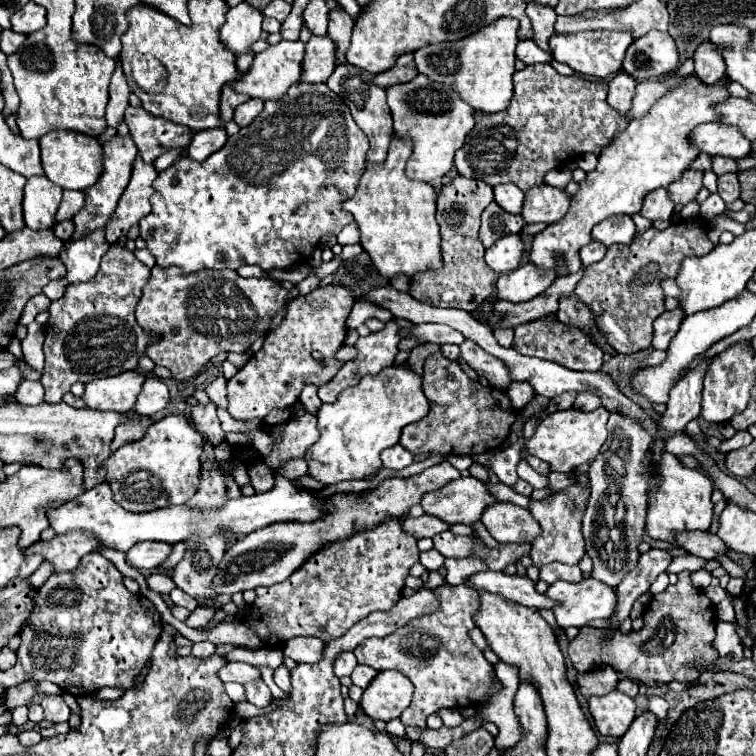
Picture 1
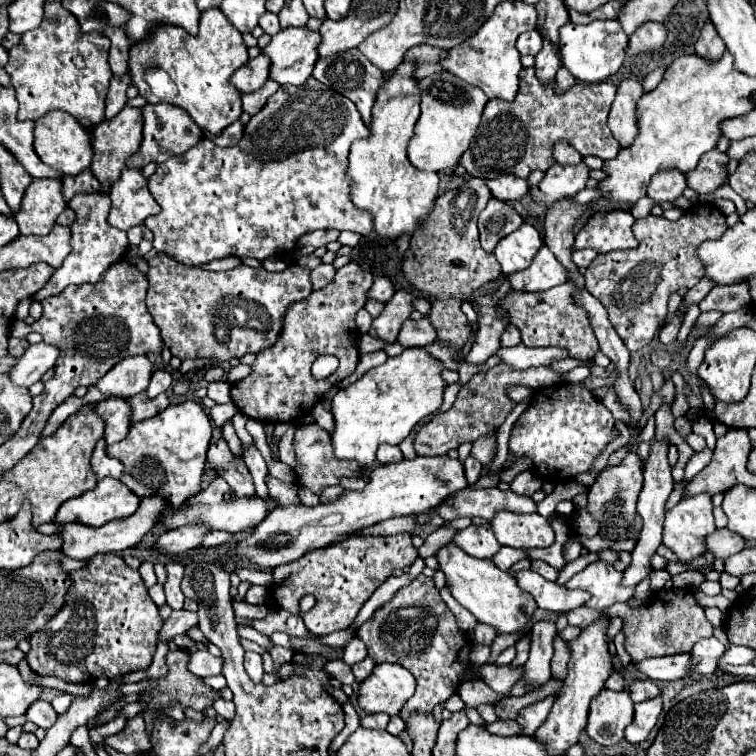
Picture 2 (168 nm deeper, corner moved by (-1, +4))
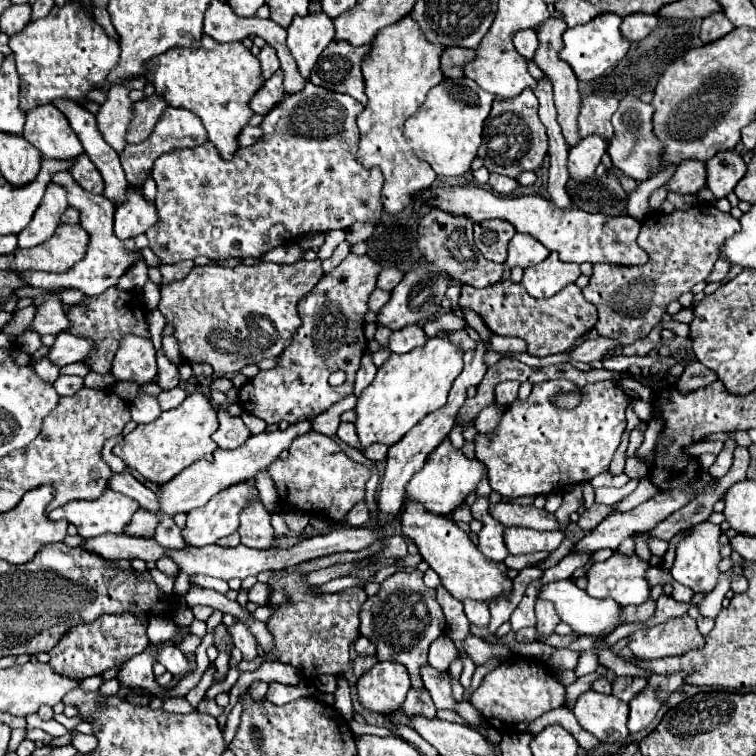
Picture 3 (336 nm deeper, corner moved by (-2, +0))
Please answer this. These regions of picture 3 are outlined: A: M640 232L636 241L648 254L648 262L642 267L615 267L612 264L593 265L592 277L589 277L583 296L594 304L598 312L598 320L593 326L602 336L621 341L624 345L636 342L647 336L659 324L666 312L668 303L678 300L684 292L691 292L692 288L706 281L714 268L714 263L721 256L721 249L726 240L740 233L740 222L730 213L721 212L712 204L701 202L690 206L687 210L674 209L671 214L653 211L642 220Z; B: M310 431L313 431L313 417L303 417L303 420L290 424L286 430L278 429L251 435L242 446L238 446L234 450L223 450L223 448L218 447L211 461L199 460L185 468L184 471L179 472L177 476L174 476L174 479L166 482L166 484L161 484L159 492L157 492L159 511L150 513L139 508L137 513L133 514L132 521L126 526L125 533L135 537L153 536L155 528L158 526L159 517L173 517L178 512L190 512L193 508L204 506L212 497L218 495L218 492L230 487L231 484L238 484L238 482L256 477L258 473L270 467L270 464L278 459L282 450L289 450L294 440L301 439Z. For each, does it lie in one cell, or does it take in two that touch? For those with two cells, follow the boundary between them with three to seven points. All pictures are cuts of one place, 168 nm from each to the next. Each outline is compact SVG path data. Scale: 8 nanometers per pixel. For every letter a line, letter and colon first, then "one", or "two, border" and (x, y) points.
A: one
B: one

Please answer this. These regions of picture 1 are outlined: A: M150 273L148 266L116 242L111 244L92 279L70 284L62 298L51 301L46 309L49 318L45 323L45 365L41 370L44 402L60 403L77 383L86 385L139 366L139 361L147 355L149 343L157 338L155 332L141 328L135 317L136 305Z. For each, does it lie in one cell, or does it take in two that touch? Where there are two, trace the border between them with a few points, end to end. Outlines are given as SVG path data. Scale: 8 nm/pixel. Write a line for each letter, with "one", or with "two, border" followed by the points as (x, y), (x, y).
A: one

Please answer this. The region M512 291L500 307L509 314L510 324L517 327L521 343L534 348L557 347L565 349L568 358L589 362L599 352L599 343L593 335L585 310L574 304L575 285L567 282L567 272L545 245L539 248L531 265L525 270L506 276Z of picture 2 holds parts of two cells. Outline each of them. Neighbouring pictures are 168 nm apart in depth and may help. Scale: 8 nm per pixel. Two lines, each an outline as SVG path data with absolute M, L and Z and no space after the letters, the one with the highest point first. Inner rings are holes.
M545 245L539 248L531 265L525 270L506 276L512 290L520 292L543 292L567 281L567 272L555 255Z
M564 282L560 286L548 288L543 292L520 292L512 290L500 307L509 314L510 324L517 327L521 335L521 343L534 348L557 347L565 349L568 358L581 362L589 362L599 352L599 343L593 335L585 310L574 304L575 285Z

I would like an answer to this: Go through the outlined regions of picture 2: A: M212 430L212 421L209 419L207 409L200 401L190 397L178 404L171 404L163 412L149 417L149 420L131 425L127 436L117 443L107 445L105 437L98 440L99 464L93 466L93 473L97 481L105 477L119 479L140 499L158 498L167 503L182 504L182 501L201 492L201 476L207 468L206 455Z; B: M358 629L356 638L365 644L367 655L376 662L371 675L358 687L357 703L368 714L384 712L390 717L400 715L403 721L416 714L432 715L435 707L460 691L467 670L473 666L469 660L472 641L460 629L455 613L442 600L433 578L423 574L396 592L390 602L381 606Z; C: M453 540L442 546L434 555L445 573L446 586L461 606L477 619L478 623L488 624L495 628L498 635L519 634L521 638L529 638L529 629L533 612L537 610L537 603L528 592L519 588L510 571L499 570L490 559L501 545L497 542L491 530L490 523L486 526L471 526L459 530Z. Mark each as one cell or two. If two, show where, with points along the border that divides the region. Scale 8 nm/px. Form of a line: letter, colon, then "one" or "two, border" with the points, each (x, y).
A: two, border (108, 445), (105, 448), (105, 452), (110, 457), (115, 458), (121, 465), (119, 478)
B: two, border (376, 664), (385, 661), (399, 663), (415, 680), (414, 691), (398, 711), (399, 714)
C: two, border (452, 540), (469, 555), (489, 559)

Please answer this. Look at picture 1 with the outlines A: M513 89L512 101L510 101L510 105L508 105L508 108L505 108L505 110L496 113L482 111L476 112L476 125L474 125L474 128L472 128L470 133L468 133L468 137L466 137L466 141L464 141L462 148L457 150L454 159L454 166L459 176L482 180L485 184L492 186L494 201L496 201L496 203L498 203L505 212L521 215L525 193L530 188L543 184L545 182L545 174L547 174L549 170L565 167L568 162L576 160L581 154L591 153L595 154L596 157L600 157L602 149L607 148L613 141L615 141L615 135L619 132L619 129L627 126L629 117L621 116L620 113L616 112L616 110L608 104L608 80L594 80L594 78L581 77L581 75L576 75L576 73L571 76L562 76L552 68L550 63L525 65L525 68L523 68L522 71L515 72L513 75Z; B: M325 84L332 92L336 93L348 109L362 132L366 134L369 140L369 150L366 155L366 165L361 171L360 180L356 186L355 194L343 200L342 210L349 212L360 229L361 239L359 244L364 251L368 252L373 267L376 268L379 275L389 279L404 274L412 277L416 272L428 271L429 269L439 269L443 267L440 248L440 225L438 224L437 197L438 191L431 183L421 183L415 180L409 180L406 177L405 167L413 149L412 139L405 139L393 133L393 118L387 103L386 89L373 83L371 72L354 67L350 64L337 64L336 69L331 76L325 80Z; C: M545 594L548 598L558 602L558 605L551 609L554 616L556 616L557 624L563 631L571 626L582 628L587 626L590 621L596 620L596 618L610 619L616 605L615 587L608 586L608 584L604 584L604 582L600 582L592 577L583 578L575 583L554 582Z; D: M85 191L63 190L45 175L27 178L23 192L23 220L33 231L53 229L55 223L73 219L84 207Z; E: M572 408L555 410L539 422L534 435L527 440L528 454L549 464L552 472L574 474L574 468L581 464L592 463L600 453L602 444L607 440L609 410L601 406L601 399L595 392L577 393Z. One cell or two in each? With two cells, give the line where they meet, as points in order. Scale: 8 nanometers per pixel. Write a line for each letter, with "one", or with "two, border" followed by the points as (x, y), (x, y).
A: two, border (493, 187), (499, 183), (511, 182), (525, 192)
B: two, border (393, 133), (388, 142), (383, 161), (367, 163)
C: one
D: two, border (63, 190), (54, 217), (56, 222)
E: two, border (573, 407), (584, 411), (601, 407)

